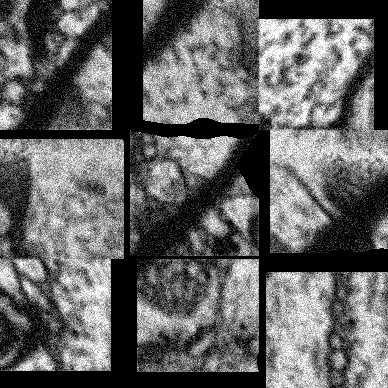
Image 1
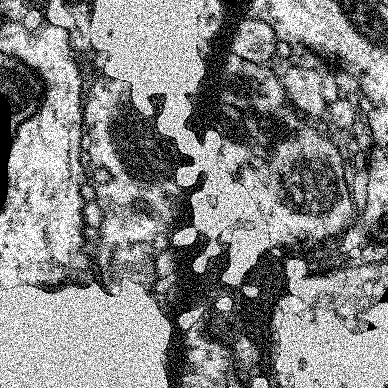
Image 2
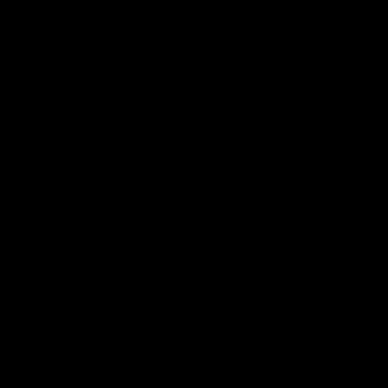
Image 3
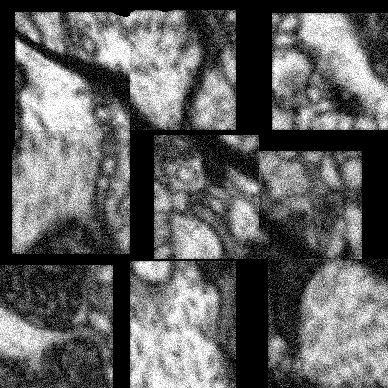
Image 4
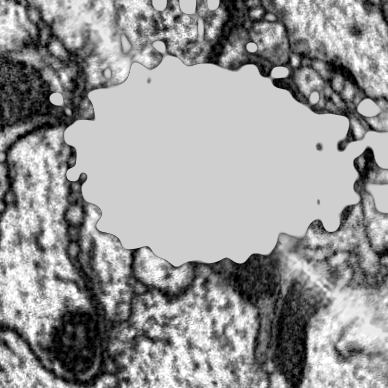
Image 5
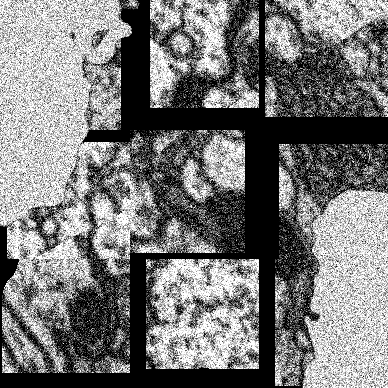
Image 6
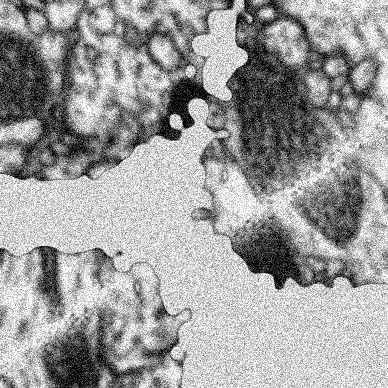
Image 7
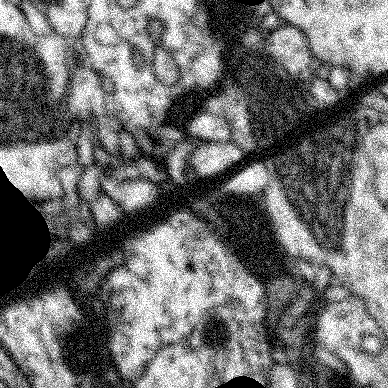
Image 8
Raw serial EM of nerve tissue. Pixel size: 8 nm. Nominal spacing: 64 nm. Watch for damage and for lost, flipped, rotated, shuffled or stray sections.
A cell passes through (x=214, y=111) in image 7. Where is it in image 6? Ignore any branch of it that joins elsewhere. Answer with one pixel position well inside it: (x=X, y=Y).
(x=216, y=102)

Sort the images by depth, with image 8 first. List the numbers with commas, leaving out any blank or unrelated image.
8, 7, 6, 5, 1, 2, 4

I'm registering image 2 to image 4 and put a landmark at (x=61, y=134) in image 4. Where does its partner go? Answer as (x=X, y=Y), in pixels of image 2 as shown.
(x=44, y=187)

